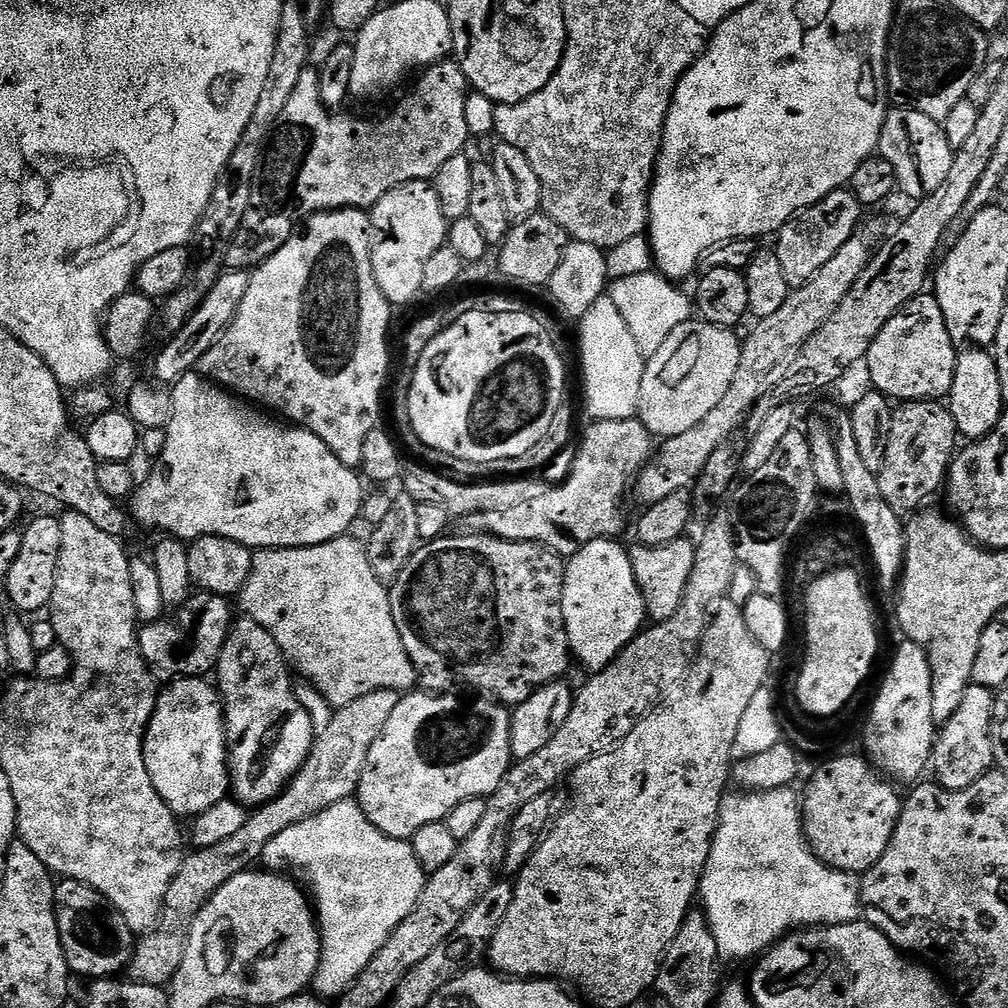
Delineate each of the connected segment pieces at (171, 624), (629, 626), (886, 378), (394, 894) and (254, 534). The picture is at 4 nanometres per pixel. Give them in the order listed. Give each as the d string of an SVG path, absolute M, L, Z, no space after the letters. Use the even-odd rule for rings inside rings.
M197 591L167 618L145 623L139 629L140 653L157 681L171 682L185 676L204 678L215 669L234 623L232 608L228 604L231 604L229 597Z
M605 538L590 542L582 554L567 561L564 569L564 589L562 590L562 618L568 635L571 655L576 656L589 669L589 673L600 672L628 643L645 627L646 613L638 582L634 578L628 548L616 544L615 539Z
M934 294L915 296L882 326L870 346L866 365L871 387L893 402L940 400L952 389L957 355L958 346L950 338L950 330L946 330L938 298Z
M355 798L334 802L334 806L322 810L318 814L314 814L302 822L294 822L294 826L286 826L286 830L282 830L282 834L277 834L275 838L270 838L270 842L266 842L266 850L262 850L260 860L265 869L288 870L284 868L293 868L294 871L300 872L301 881L308 880L307 887L310 889L310 896L314 901L314 911L320 925L320 961L311 987L314 989L315 995L321 998L329 998L328 996L339 998L344 995L345 990L354 982L354 978L358 978L358 974L362 974L362 970L366 970L366 966L370 964L370 958L374 958L374 954L378 954L378 950L382 950L382 942L386 942L386 938L390 938L392 931L404 921L406 914L410 914L410 910L414 910L426 879L424 867L418 862L411 843L382 834L382 830L378 830L378 826L374 826L374 822L370 822L370 818L366 818L362 806Z
M196 370L185 372L180 380L172 384L170 395L172 397L172 417L167 426L166 450L162 450L162 454L155 461L148 480L141 483L130 497L130 505L132 504L130 516L135 523L137 520L138 523L145 524L148 528L157 528L157 533L177 536L185 542L191 542L203 536L221 536L222 538L230 538L239 544L245 544L247 548L263 550L265 548L318 546L322 542L330 542L334 538L345 535L351 529L348 527L360 520L360 507L364 504L366 495L366 488L363 488L365 485L362 483L361 477L353 469L345 466L308 429L293 426L288 422L281 422L279 419L257 410L251 403L241 402L233 393L217 386L213 381L201 376Z

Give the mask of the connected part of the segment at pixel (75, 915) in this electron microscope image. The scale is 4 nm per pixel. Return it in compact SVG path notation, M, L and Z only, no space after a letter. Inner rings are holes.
M61 879L56 884L56 921L69 973L92 976L93 981L98 981L119 977L127 969L137 933L130 930L126 918L98 890L77 880Z

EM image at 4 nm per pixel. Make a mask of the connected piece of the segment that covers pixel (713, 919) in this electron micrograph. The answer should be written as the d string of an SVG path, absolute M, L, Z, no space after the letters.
M795 787L775 788L765 792L754 792L751 790L736 790L736 793L725 795L720 804L720 817L716 823L716 833L712 839L710 858L704 867L704 873L700 879L700 891L698 893L699 903L702 905L705 917L708 919L709 930L717 943L717 954L721 961L748 960L759 957L768 951L772 945L777 944L781 938L797 930L803 930L813 926L827 926L830 924L851 924L853 920L861 919L862 905L860 903L860 885L855 875L840 872L836 868L830 868L823 864L808 847L808 839L804 837L804 821L802 819L802 800L795 792Z

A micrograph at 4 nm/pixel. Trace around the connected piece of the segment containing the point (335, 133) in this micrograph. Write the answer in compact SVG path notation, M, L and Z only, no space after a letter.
M445 58L439 60L437 64L432 64L429 68L423 69L419 73L420 81L393 106L392 112L388 112L385 116L376 116L373 120L367 120L364 116L347 116L347 111L332 110L324 107L322 102L322 94L320 93L320 74L319 71L309 70L302 74L298 87L294 90L294 94L290 94L290 102L286 102L286 106L282 109L282 115L278 117L278 122L272 127L272 135L268 137L268 147L264 150L264 155L260 157L260 169L252 178L252 197L250 198L250 207L246 210L246 214L240 223L240 229L236 231L236 237L233 238L228 246L228 254L226 264L232 270L252 270L264 263L272 255L280 249L292 233L300 227L301 223L313 216L315 212L330 212L337 208L358 208L361 210L371 210L375 204L381 200L387 192L394 190L398 186L402 186L406 182L414 182L415 180L431 181L438 174L438 170L442 170L442 166L450 158L461 155L465 151L464 143L470 140L468 127L466 126L466 93L469 91L470 85L468 79L462 74L460 65L455 59Z

